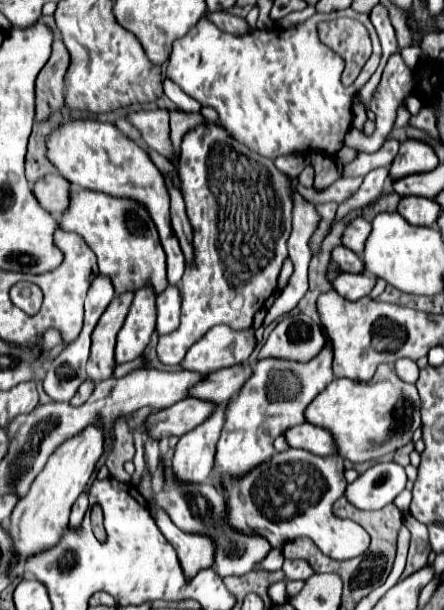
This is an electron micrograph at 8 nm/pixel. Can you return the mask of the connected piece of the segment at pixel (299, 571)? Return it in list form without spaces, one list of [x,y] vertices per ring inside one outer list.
[[[287,559],[283,565],[283,571],[285,571],[287,579],[301,579],[301,581],[315,575],[311,565],[305,559]]]

